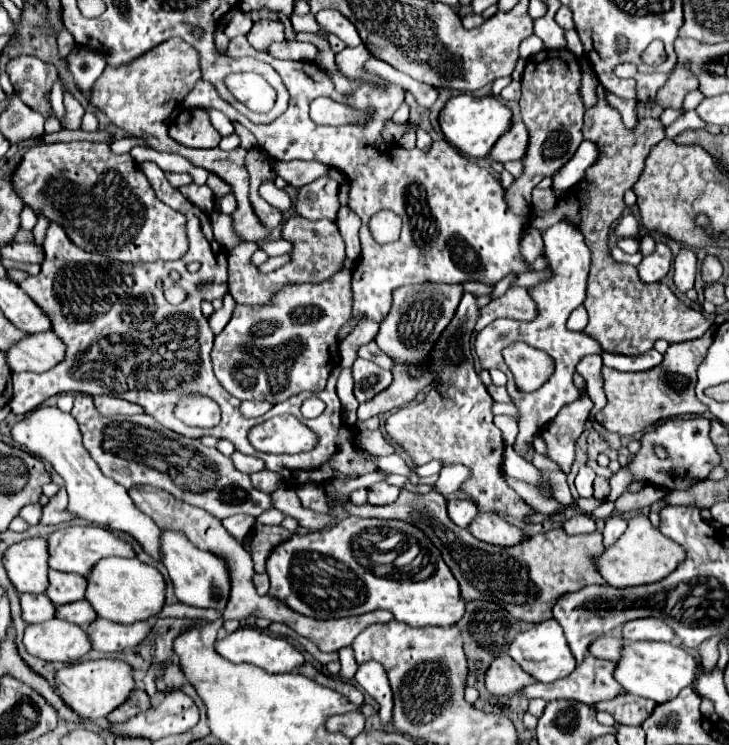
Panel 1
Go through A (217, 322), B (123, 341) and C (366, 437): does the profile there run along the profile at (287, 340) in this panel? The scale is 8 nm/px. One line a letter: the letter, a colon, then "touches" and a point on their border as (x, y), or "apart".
A: touches (228, 322)
B: touches (215, 375)
C: apart

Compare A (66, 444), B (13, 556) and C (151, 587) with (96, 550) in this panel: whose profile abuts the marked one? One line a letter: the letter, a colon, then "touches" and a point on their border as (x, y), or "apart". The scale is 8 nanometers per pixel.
A: touches (104, 527)
B: touches (48, 553)
C: touches (110, 556)

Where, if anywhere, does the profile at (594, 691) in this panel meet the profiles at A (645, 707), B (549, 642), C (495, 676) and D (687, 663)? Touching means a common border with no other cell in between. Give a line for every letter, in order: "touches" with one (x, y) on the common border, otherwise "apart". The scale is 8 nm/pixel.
A: touches (611, 699)
B: touches (558, 678)
C: touches (529, 685)
D: touches (617, 680)

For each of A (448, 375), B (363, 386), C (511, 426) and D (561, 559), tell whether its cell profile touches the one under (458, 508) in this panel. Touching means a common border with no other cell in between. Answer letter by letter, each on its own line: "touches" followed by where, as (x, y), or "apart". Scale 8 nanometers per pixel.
A: touches (474, 503)
B: apart
C: apart
D: touches (451, 519)

